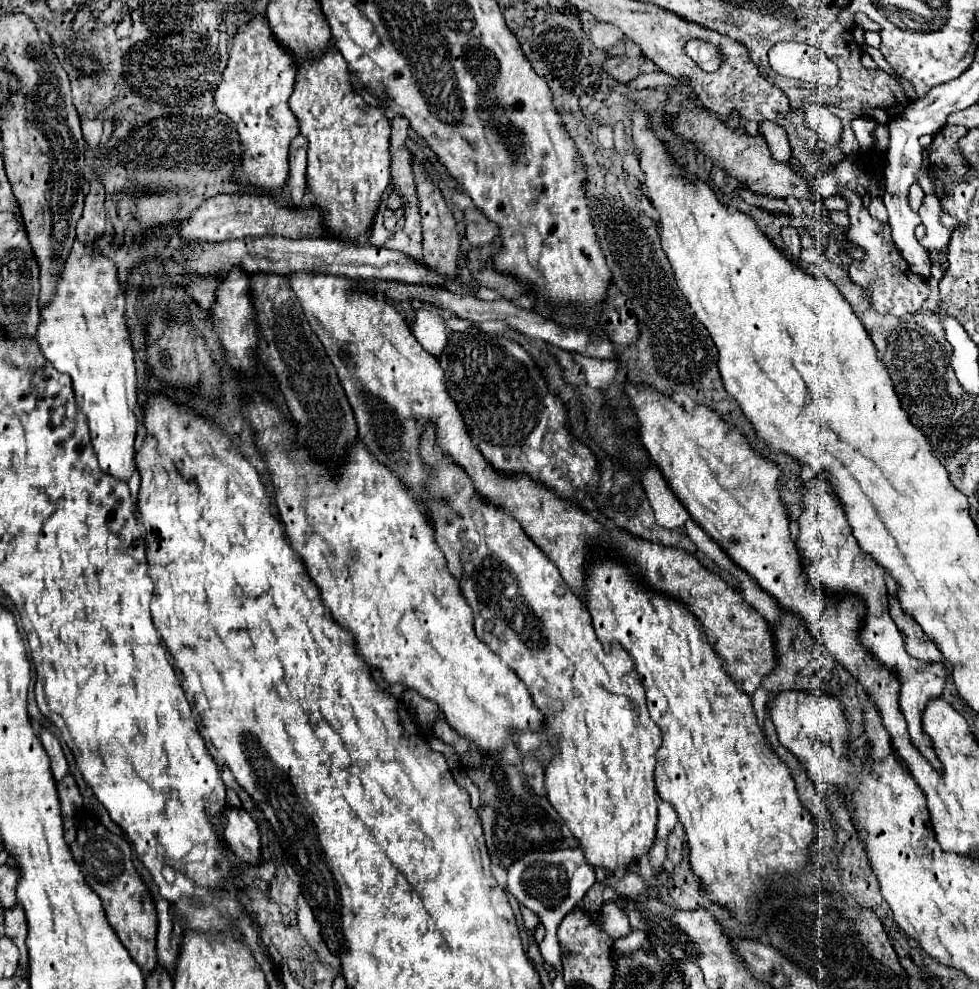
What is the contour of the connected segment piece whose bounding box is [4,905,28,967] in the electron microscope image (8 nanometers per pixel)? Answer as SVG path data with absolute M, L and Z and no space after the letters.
M14 905L12 909L4 911L4 925L6 925L6 935L18 945L20 949L20 965L26 967L28 963L28 953L26 953L26 917L24 909L20 905Z

